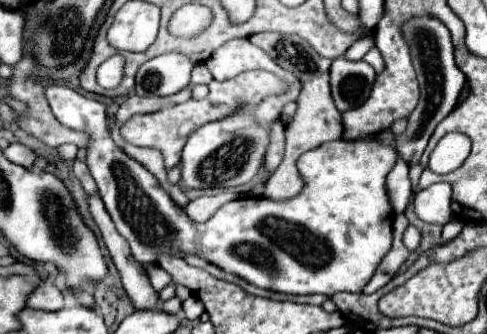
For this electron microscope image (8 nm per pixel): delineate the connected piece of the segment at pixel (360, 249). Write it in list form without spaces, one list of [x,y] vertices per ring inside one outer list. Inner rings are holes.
[[[60,84],[46,88],[46,98],[52,108],[52,114],[64,126],[86,132],[90,136],[86,164],[90,174],[96,180],[100,198],[104,200],[106,210],[110,212],[116,230],[128,240],[132,256],[140,264],[154,264],[162,254],[188,256],[194,254],[206,262],[222,268],[228,274],[234,274],[258,288],[266,288],[282,294],[326,294],[334,296],[336,292],[362,292],[362,288],[374,276],[380,260],[388,254],[392,246],[392,206],[386,194],[386,174],[394,168],[398,154],[392,146],[386,146],[376,136],[366,136],[360,140],[334,140],[326,142],[314,150],[304,152],[298,158],[298,172],[304,178],[306,186],[302,192],[286,202],[272,202],[268,198],[238,198],[224,204],[206,224],[198,224],[188,218],[188,214],[168,196],[168,192],[158,184],[154,174],[150,174],[142,164],[132,160],[114,140],[110,138],[110,128],[106,120],[106,106],[100,102],[78,94],[76,90]],[[380,218],[374,224],[372,220]]]

